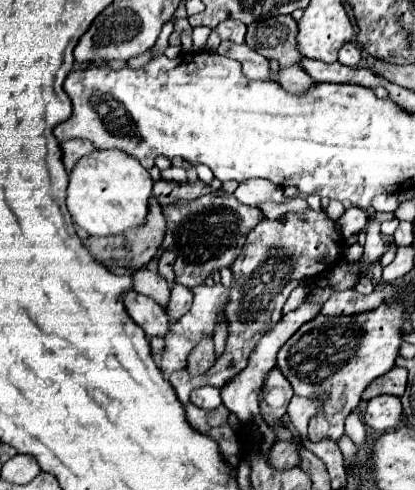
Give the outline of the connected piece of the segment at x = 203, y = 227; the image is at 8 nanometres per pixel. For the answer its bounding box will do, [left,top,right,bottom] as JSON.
[155,195,265,289]

